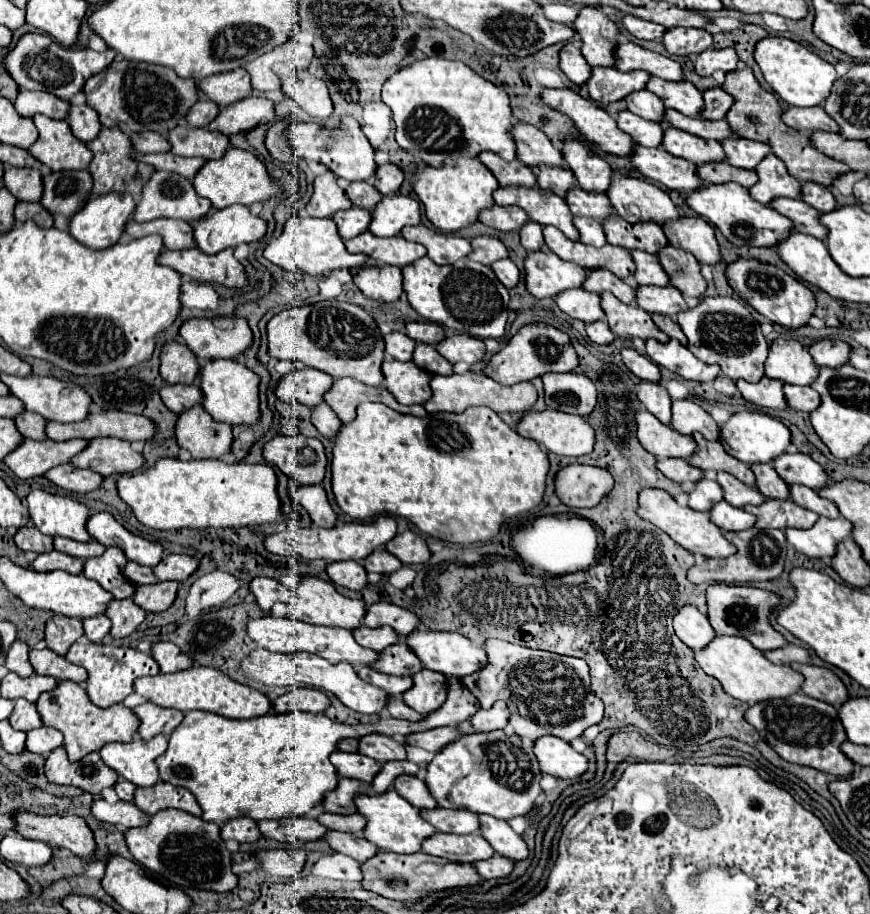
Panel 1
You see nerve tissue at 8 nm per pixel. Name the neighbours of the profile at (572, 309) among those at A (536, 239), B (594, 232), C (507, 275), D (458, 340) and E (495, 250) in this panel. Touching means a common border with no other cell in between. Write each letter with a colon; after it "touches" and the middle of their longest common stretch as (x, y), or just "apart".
A: apart
B: apart
C: apart
D: apart
E: apart

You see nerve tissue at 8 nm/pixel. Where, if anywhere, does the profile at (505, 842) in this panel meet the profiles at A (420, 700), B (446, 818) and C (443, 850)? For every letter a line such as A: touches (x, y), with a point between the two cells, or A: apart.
A: apart
B: touches (478, 823)
C: touches (488, 842)

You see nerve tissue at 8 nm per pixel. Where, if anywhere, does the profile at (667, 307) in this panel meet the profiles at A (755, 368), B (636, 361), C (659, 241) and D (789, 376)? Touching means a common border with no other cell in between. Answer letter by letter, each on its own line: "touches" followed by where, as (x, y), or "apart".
A: touches (681, 312)
B: apart
C: apart
D: apart

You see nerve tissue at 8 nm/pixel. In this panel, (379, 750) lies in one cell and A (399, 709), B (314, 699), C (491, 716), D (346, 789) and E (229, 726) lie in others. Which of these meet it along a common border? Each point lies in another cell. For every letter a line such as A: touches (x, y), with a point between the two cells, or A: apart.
A: apart
B: apart
C: apart
D: apart
E: touches (382, 733)

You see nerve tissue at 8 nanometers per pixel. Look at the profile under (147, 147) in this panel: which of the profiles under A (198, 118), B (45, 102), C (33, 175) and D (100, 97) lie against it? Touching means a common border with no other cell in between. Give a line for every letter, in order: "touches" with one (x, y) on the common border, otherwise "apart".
A: apart
B: apart
C: apart
D: touches (147, 131)

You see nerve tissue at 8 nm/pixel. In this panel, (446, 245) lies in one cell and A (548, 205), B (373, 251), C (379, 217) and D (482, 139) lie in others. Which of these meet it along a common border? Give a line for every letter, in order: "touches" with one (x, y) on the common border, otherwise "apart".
A: apart
B: touches (415, 242)
C: touches (410, 225)
D: apart

